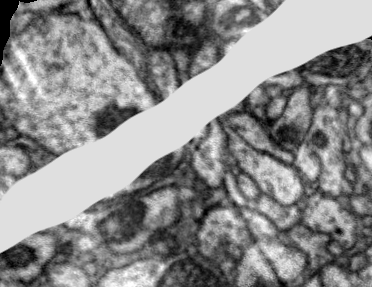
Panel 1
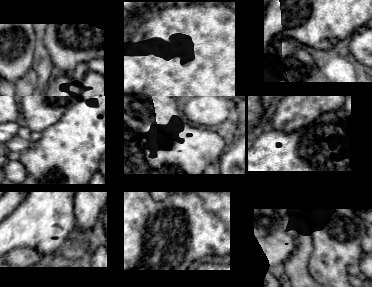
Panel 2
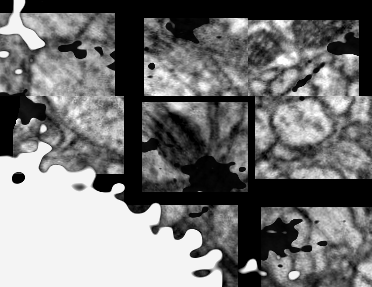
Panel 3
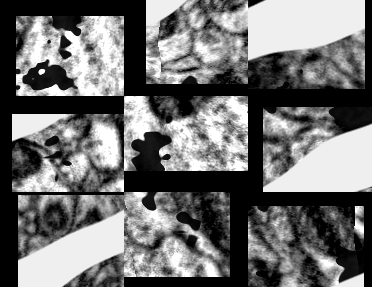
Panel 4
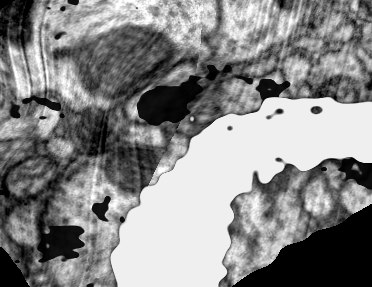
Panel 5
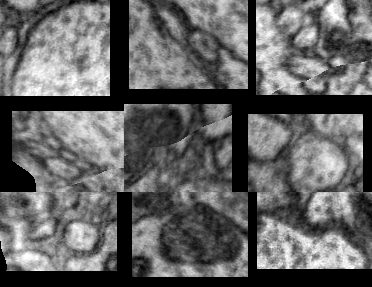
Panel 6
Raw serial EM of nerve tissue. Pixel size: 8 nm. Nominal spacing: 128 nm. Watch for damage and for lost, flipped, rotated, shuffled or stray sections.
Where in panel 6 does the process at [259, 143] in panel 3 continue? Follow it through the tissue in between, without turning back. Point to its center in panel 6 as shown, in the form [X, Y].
[225, 152]

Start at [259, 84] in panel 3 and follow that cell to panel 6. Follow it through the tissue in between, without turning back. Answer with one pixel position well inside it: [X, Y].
[289, 20]

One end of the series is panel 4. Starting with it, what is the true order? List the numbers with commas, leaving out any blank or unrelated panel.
4, 5, 2, 6, 1, 3

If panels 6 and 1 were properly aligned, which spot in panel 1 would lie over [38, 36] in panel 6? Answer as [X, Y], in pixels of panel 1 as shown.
[26, 34]

